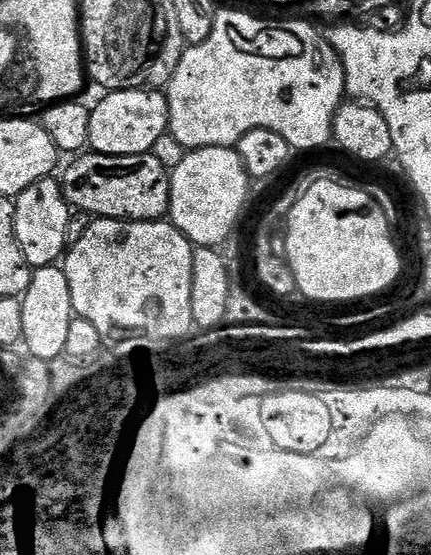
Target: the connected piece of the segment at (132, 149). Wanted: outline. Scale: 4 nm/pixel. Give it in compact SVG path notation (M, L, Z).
M117 89L103 95L91 109L88 146L94 152L120 157L150 153L153 143L168 132L169 107L162 92L153 89Z

